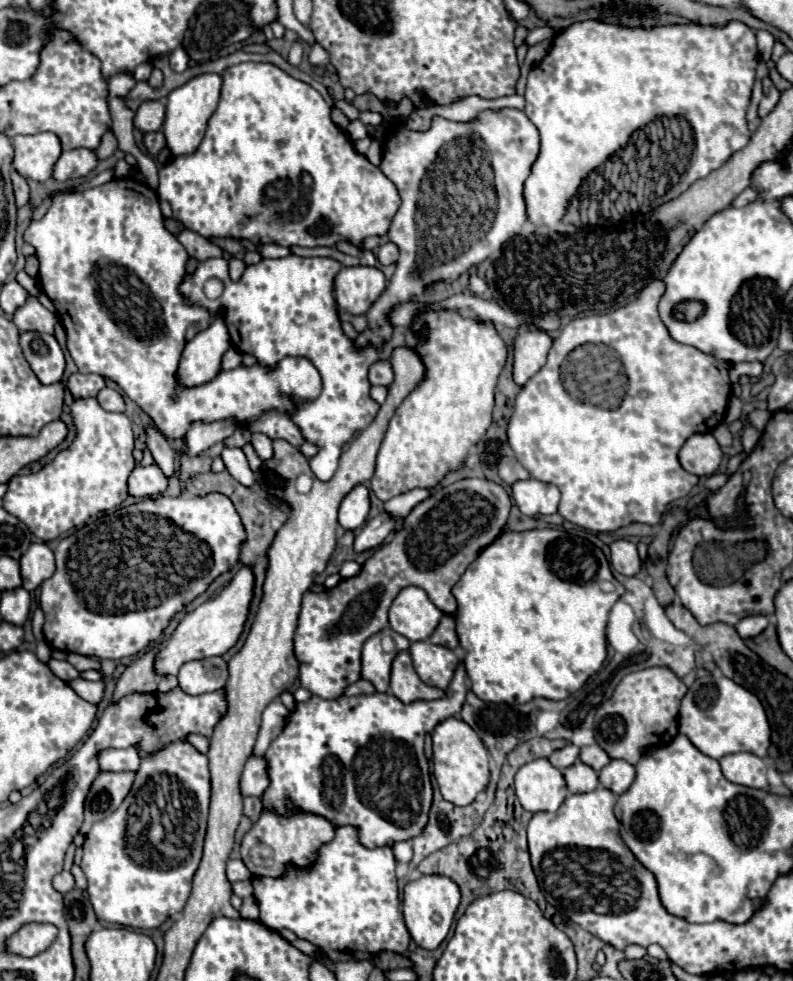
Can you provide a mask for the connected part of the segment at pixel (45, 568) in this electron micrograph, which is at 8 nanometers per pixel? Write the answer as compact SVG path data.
M44 542L32 544L24 556L20 556L20 576L22 576L22 586L32 592L36 590L46 578L54 574L54 554Z

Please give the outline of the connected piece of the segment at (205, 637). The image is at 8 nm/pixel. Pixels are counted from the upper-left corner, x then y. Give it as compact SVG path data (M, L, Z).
M242 566L230 584L212 600L200 604L196 610L188 612L184 620L178 624L174 634L166 640L166 646L158 652L156 658L156 672L158 674L178 674L180 666L190 660L200 660L208 656L222 656L226 650L230 650L246 624L250 602L254 596L254 574L252 568Z

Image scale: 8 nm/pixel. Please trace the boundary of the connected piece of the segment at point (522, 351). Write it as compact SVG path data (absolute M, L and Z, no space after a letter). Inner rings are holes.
M522 330L514 340L514 382L524 386L546 362L552 336L544 330Z

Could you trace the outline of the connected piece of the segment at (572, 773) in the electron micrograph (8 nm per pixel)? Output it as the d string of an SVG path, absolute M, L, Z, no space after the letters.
M576 760L576 764L572 764L572 768L566 768L562 774L564 774L568 790L572 794L592 792L600 784L598 782L598 774L590 766L586 766L584 762L580 762L580 760Z

